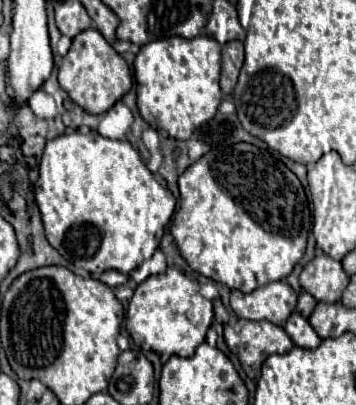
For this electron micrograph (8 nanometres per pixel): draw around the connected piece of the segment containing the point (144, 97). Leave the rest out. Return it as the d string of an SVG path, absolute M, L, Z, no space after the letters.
M207 35L193 39L169 37L157 39L141 47L135 57L137 81L137 107L141 117L155 129L167 131L173 139L189 139L191 133L213 119L221 103L219 71L221 71L221 45Z

